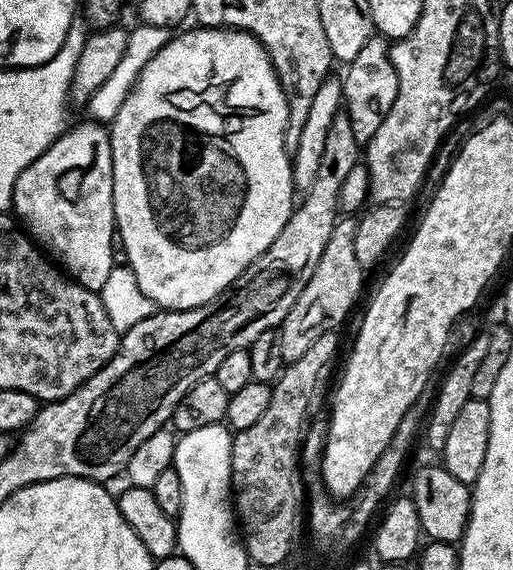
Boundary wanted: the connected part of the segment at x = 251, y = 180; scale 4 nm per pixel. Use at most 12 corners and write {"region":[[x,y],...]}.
{"region":[[249,31],[150,57],[110,123],[127,266],[218,298],[294,210]]}

